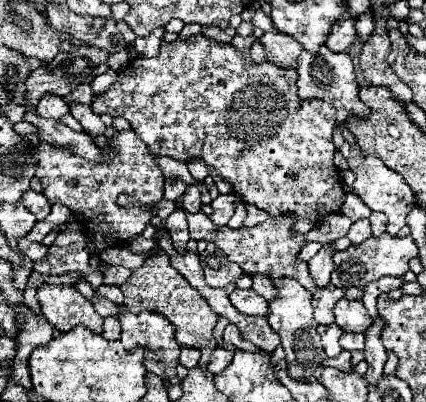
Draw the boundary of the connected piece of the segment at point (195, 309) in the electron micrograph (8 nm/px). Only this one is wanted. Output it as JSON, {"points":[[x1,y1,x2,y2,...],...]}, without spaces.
{"points":[[156,254,150,256,138,270,132,272,132,276,120,286,122,294,124,294,124,304,130,308,130,312,138,314,142,310,150,310,150,312,158,312,164,318,168,318,174,328,176,328,176,340,180,346,192,346,198,348,202,352,202,358,210,358,212,350,216,348,216,340,212,336,212,330,216,326,218,314,212,312,212,308,208,308,206,300,198,296,198,292,194,288,190,288,188,280,184,280,184,276,180,276,180,272,176,272,176,268,172,268,168,254]]}

